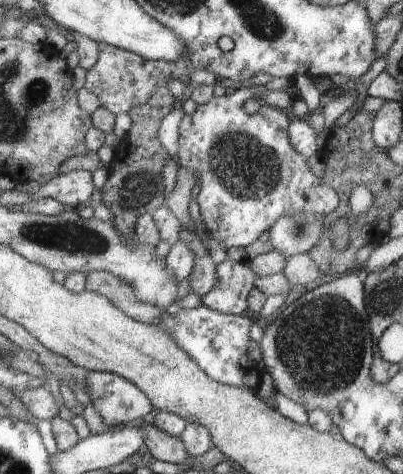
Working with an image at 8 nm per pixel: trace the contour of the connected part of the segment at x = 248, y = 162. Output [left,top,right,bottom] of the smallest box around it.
[178,88,339,247]

